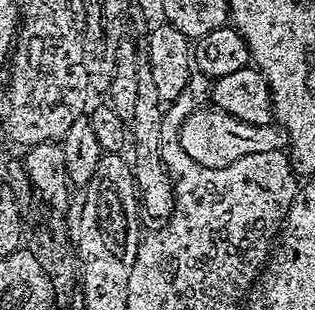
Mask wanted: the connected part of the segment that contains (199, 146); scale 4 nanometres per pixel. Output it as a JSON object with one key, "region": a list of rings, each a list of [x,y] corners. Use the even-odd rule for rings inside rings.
{"region":[[[206,106],[188,113],[179,130],[181,149],[185,149],[185,153],[189,153],[193,161],[197,161],[197,165],[224,167],[253,153],[283,151],[288,146],[287,137],[278,126],[255,127],[252,123],[237,121],[237,117],[229,113],[216,111],[214,106]]]}

